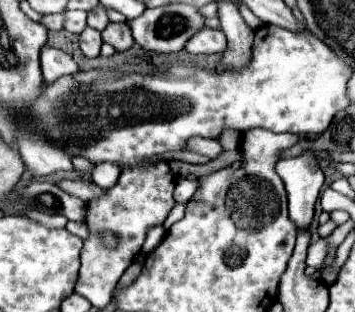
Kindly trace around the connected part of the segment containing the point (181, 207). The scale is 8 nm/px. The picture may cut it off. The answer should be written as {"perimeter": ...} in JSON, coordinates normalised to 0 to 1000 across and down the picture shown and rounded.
{"perimeter":[[[499,651],[487,670],[482,670],[482,683],[476,683],[476,696],[465,702],[465,715],[459,715],[459,728],[465,734],[476,734],[493,708],[504,708],[504,702],[515,702],[515,689],[521,689],[521,663],[527,663],[527,651]]]}

